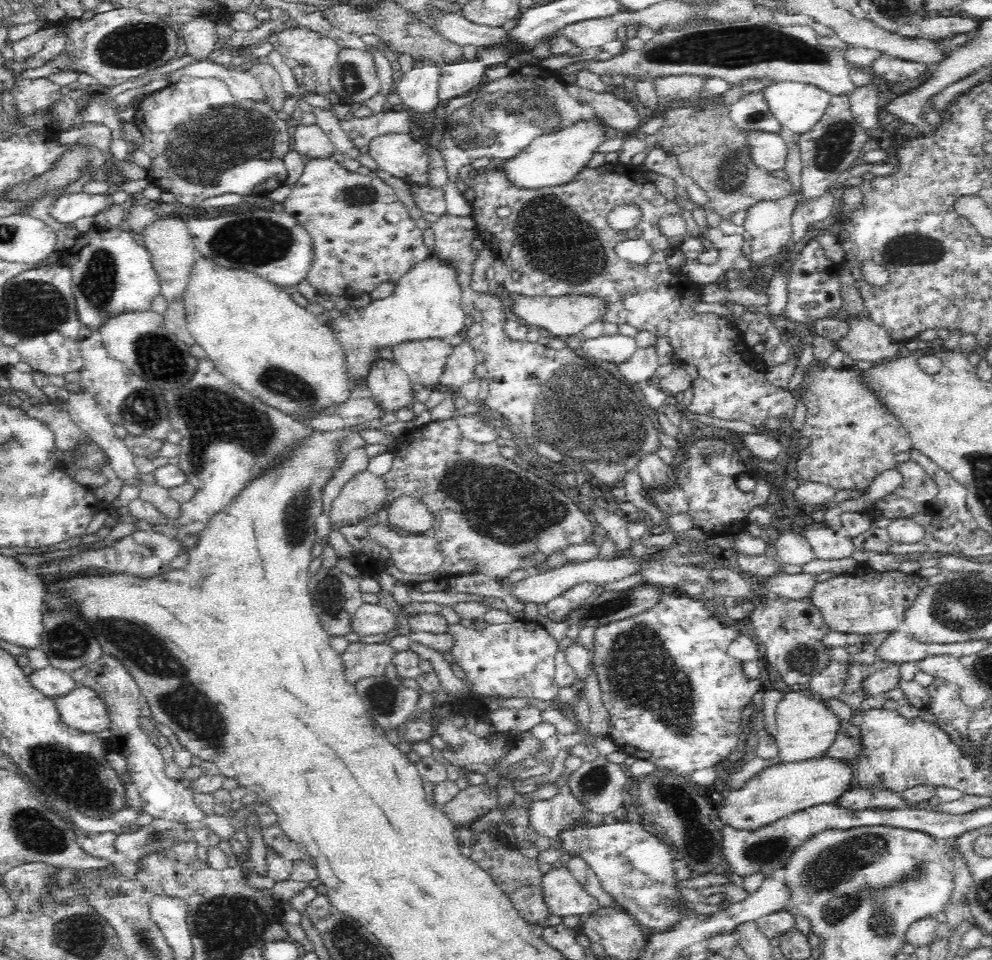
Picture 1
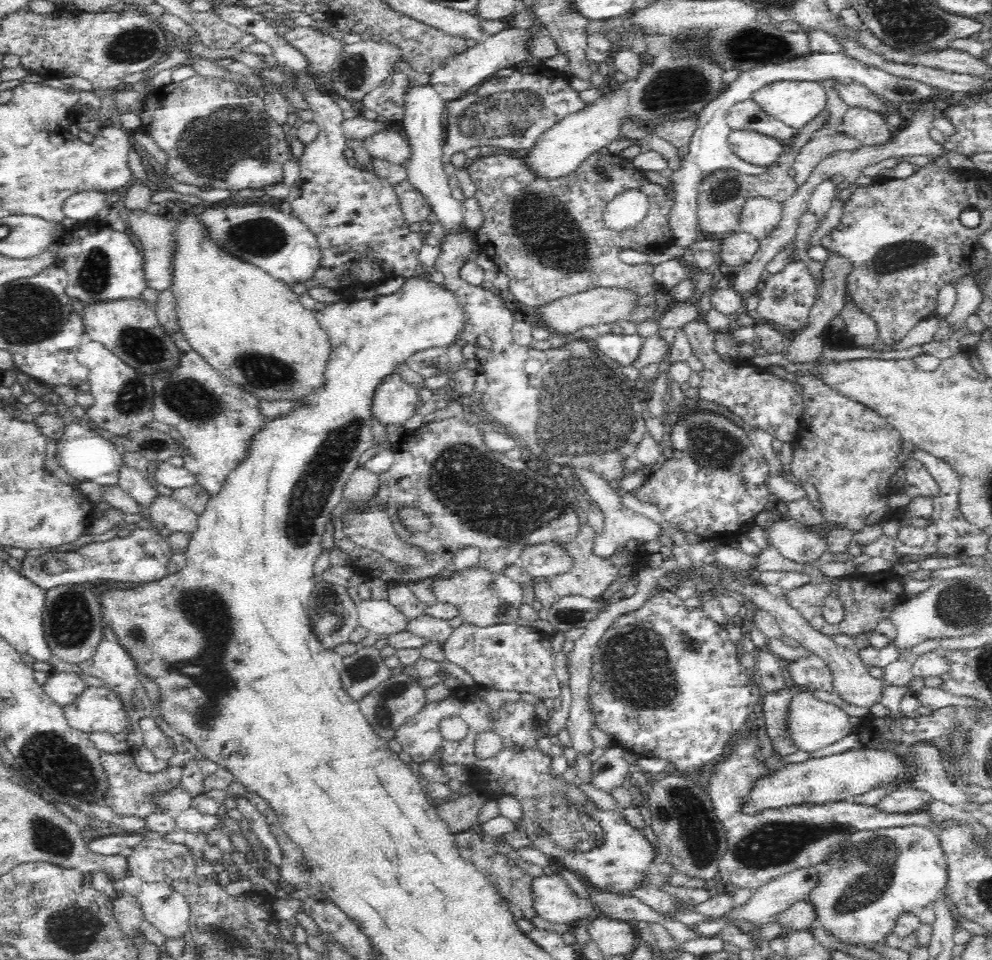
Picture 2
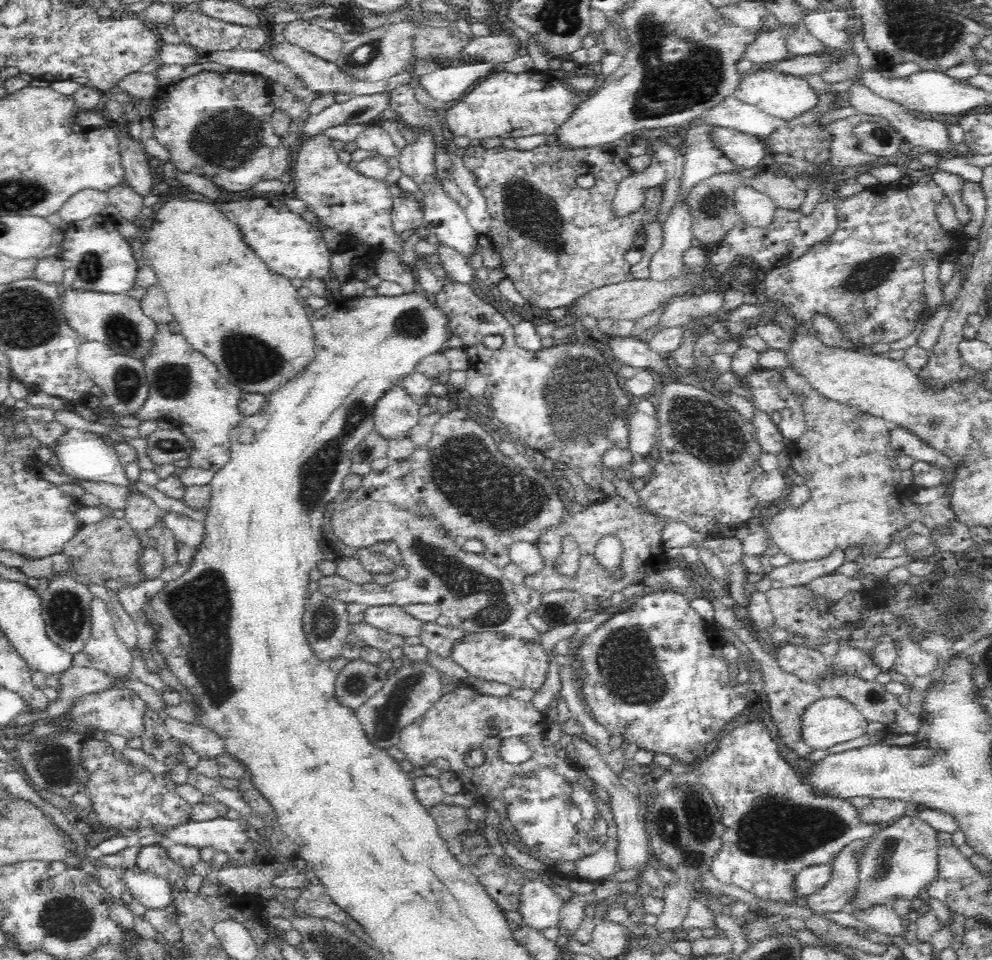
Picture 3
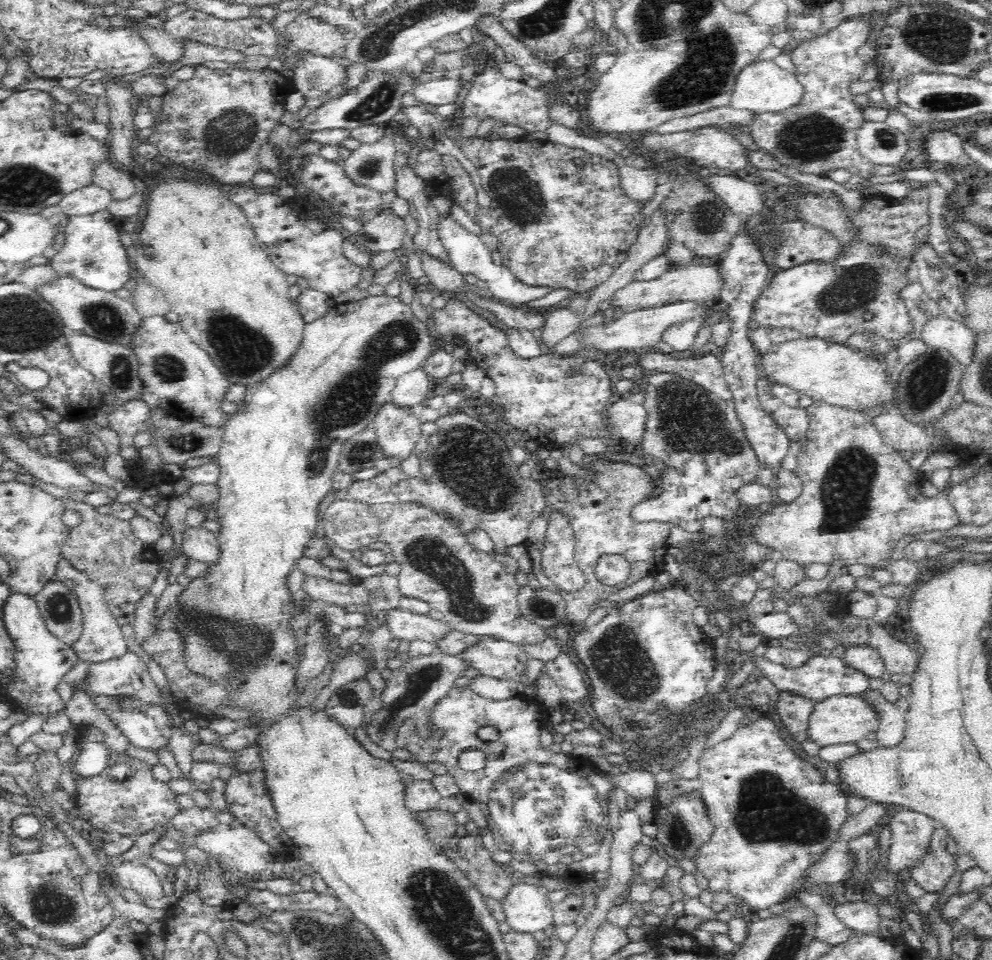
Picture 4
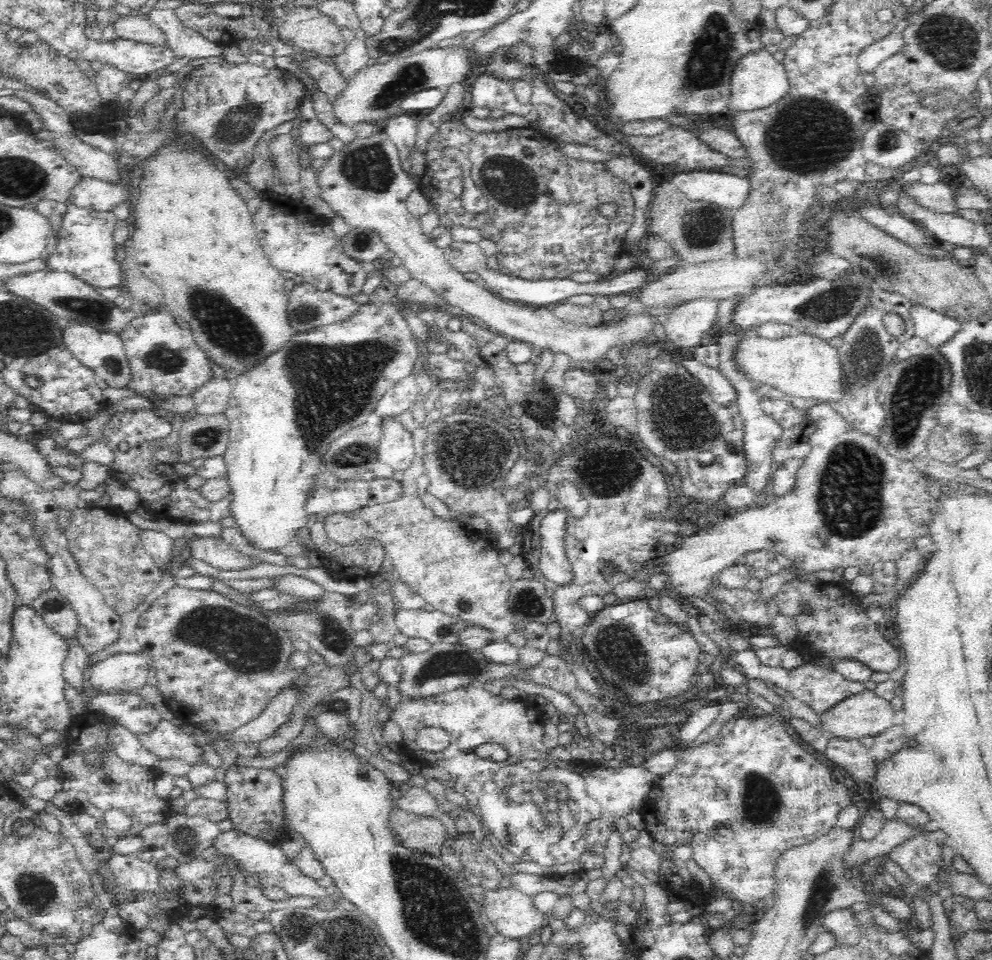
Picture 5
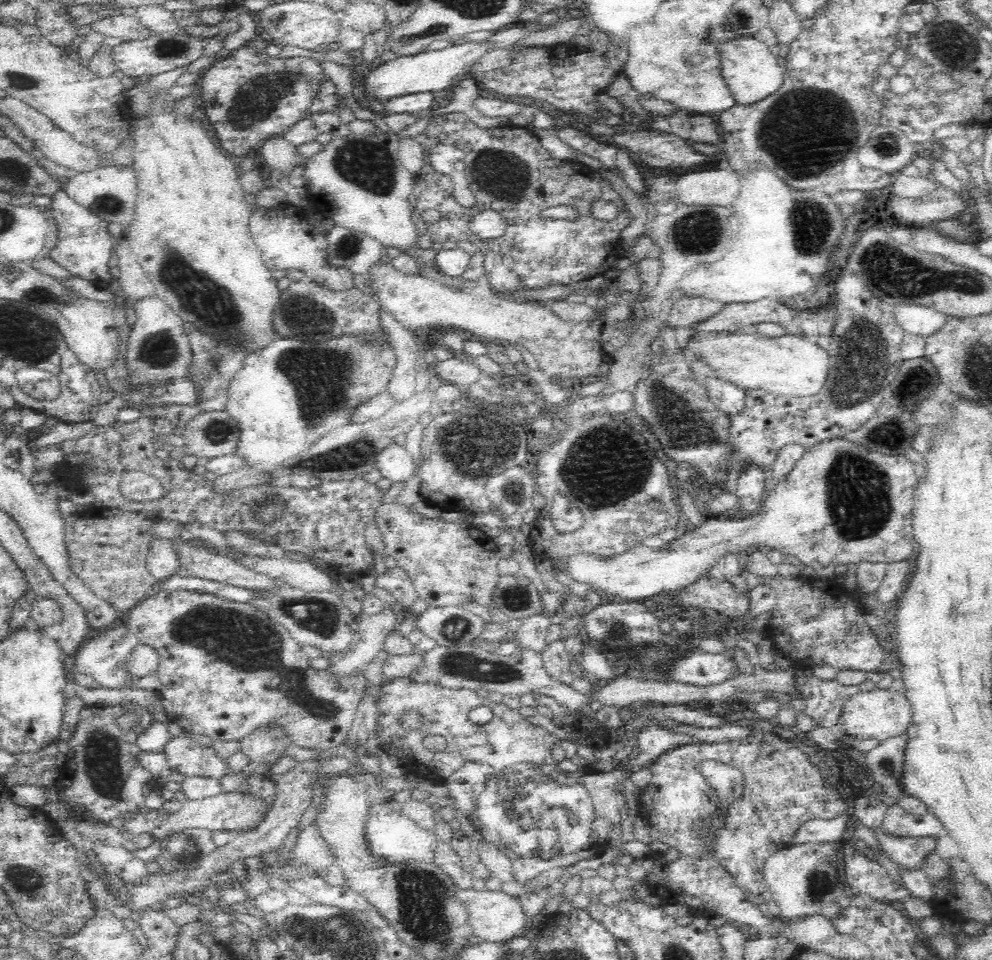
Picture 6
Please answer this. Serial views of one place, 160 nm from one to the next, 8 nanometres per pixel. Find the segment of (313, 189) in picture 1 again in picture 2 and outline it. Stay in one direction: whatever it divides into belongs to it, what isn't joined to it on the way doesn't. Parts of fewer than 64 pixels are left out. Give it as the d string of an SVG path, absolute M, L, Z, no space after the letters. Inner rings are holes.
M284 72L288 76L288 84L306 101L308 109L313 111L313 121L319 126L318 136L314 142L304 145L302 156L295 160L300 167L299 177L290 186L290 193L284 199L292 208L292 213L302 218L302 222L317 236L322 260L314 279L330 286L334 291L340 292L345 286L359 282L376 282L390 277L412 277L418 274L418 253L424 244L420 233L410 231L408 223L404 220L399 198L394 186L386 179L378 177L375 172L365 168L357 169L347 164L344 157L347 138L341 129L344 115L342 109L334 101L330 92L321 91L300 74Z

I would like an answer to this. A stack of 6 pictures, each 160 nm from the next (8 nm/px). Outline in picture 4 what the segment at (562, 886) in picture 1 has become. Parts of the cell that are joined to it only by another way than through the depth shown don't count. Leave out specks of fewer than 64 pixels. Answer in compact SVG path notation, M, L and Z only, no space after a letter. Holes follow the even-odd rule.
M514 884L500 903L512 932L534 934L554 928L553 905L545 892L532 884Z

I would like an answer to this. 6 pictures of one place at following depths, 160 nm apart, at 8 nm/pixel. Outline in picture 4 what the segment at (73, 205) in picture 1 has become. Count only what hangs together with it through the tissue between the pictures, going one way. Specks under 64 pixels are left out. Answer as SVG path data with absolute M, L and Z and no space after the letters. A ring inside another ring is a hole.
M88 185L74 190L62 197L58 202L60 210L68 215L94 214L106 209L106 206L114 200L110 191L98 185Z

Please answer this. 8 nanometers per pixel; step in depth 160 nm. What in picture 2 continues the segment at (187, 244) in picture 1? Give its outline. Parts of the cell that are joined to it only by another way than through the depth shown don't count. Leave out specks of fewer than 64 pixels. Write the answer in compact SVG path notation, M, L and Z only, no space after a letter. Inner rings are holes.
M126 209L132 234L140 240L146 286L155 291L171 285L171 232L173 224L165 213L157 215L140 209Z

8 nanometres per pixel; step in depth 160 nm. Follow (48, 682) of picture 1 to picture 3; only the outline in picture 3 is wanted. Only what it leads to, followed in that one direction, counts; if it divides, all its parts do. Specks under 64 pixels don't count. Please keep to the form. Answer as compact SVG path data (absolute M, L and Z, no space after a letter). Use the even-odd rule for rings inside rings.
M72 666L60 674L60 683L62 683L62 688L58 690L57 701L50 703L40 714L20 714L16 715L12 720L12 725L14 728L22 726L24 723L26 725L33 725L34 722L45 722L50 720L50 718L55 719L62 716L62 714L67 714L70 710L70 706L75 703L81 696L89 695L92 693L104 692L104 690L110 690L115 688L128 688L126 684L132 682L132 677L122 677L122 675L116 675L116 673L110 673L102 669L96 669L94 667L76 667Z

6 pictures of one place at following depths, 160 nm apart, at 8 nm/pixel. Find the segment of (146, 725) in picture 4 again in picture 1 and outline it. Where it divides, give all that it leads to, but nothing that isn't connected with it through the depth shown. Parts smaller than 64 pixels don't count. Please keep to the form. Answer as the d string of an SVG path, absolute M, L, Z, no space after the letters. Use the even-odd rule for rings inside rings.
M78 685L70 694L55 700L61 719L71 729L94 734L112 724L106 701L92 687Z

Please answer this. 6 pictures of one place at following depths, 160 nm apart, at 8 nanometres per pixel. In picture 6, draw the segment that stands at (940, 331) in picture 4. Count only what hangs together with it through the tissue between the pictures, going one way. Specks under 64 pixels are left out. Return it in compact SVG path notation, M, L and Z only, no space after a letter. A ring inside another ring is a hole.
M898 304L892 314L905 333L923 337L934 334L950 318L934 308L916 304Z

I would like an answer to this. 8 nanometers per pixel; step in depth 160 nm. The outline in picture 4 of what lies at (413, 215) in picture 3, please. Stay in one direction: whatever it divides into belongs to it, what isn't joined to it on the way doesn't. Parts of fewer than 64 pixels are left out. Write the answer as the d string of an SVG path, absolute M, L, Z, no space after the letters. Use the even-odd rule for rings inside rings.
M386 208L381 210L380 215L364 222L362 228L349 237L356 248L373 255L400 250L405 234L404 219Z

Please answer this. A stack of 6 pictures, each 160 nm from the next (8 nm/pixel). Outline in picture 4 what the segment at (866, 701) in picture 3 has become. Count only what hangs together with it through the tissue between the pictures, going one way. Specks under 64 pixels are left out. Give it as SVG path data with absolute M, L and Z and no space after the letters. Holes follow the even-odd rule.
M866 690L864 697L874 705L880 714L880 724L876 731L876 742L880 750L890 750L898 746L905 737L906 719L905 715L898 711L892 702L886 702L877 690Z

